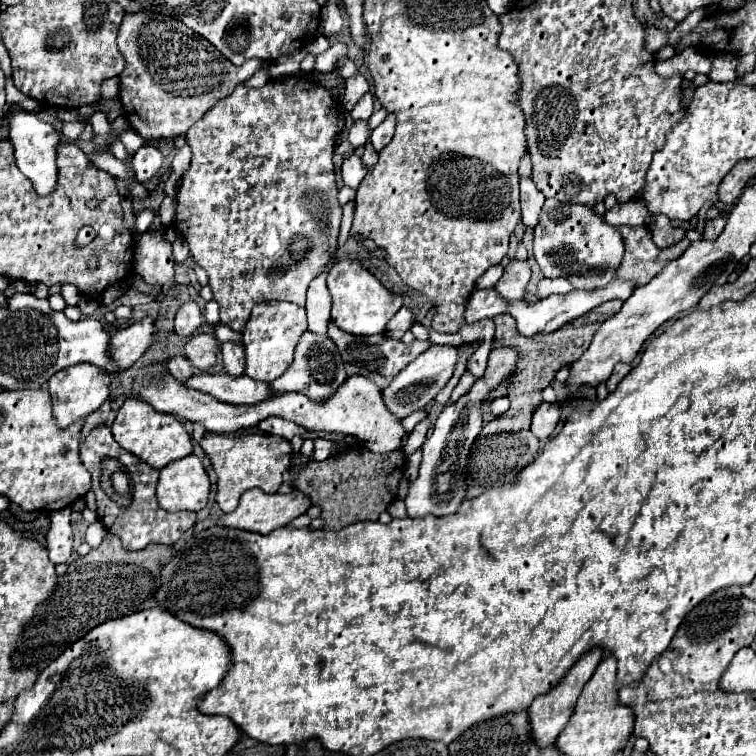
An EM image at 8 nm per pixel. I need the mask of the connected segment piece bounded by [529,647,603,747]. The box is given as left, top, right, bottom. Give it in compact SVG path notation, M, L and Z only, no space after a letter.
M593 647L593 649L589 649L585 655L581 655L579 659L581 659L581 661L577 661L577 663L573 665L573 669L569 669L569 671L565 673L565 677L557 683L555 689L551 689L549 693L537 697L537 699L533 701L533 705L529 707L529 717L531 717L531 723L533 723L533 737L535 737L535 741L537 741L539 747L547 747L547 745L551 745L551 743L559 737L563 725L569 721L569 717L571 717L571 713L573 713L573 707L575 707L575 703L577 703L579 693L583 691L583 685L591 679L591 675L595 673L599 661L603 659L603 649Z

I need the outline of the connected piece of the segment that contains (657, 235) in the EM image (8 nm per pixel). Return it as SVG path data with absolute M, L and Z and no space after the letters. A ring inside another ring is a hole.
M665 217L663 219L655 219L655 225L651 225L651 231L653 231L653 241L659 247L671 247L679 239L685 237L685 231L671 227L669 219L665 219Z

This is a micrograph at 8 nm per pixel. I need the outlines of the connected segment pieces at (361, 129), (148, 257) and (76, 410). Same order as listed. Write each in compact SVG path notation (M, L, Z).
M355 121L355 123L353 123L353 127L349 129L349 137L347 137L347 141L353 145L353 149L357 149L357 147L365 145L367 135L369 135L367 121Z
M147 231L139 237L133 267L135 273L139 273L149 285L177 287L173 265L175 261L171 255L171 243L165 235Z
M73 365L69 369L61 369L57 377L49 379L49 393L53 397L53 413L57 417L57 425L69 427L73 421L87 417L95 409L101 407L101 403L109 397L109 387L111 387L111 377L97 369L95 365Z

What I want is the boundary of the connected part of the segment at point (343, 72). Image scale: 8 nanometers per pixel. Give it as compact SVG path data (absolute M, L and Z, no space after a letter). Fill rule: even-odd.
M343 57L343 59L339 59L339 61L337 61L335 71L339 71L339 75L347 79L347 77L351 77L351 75L355 75L355 73L357 73L357 67L355 67L355 63L353 63L351 59Z

